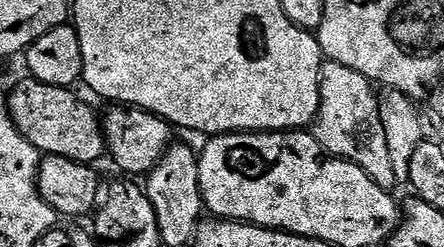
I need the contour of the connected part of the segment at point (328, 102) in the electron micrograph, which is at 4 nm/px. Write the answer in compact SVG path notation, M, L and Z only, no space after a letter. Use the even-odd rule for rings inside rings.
M321 61L320 107L316 113L314 133L320 147L331 157L358 164L374 184L383 190L393 189L390 147L386 145L382 116L378 116L378 90L366 76L362 76L362 72L354 72L354 68L346 68L346 64Z

